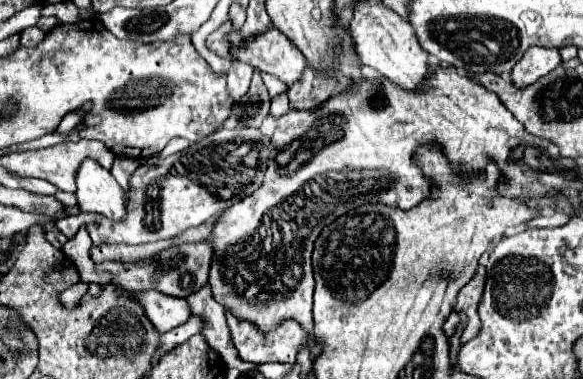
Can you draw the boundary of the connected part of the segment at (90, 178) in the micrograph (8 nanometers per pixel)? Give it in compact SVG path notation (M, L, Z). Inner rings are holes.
M84 158L76 172L76 198L84 212L100 212L110 220L122 220L124 190L118 186L110 170L100 166L94 158Z

